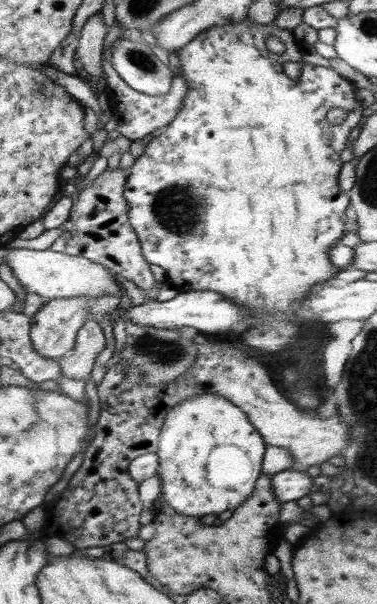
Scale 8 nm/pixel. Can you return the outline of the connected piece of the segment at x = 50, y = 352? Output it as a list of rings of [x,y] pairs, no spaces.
[[[76,296],[75,298],[55,298],[48,301],[31,317],[30,339],[33,348],[45,358],[60,360],[74,348],[78,330],[90,318],[92,296]]]

